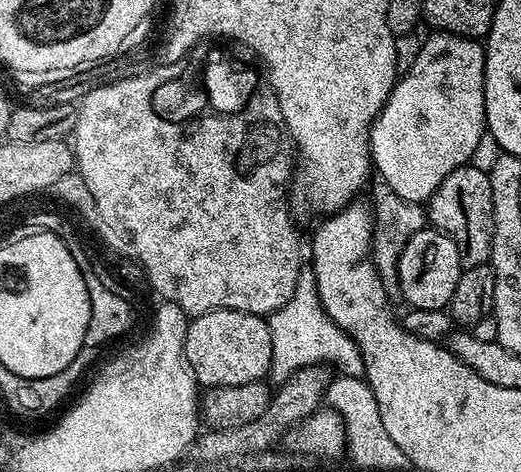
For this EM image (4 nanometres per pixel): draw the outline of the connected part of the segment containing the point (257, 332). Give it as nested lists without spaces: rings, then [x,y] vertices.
[[[234,309],[197,315],[186,329],[184,356],[197,384],[204,389],[263,380],[272,369],[272,346],[267,318]]]

